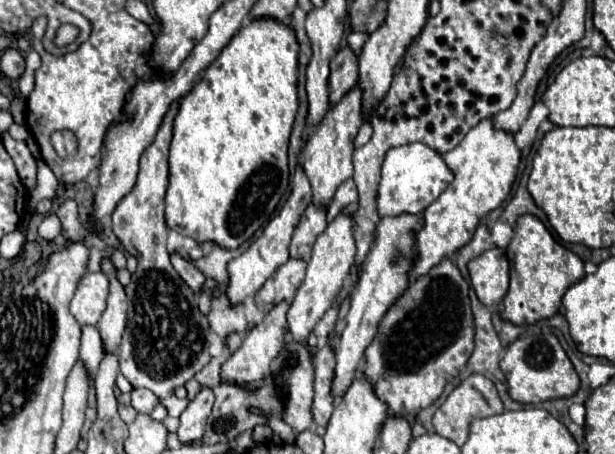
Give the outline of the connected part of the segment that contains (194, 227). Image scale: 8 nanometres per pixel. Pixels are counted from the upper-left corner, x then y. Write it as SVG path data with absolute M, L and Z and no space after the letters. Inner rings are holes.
M272 18L252 20L248 26L240 28L240 32L232 38L232 42L220 52L220 56L204 70L202 78L194 84L194 88L182 98L180 110L174 118L174 138L170 144L170 184L166 190L166 226L182 236L194 238L198 244L214 242L224 246L226 250L238 248L242 242L250 240L258 228L262 228L274 214L280 198L288 189L290 173L288 167L288 138L294 124L294 116L298 110L298 90L296 90L296 68L298 68L298 42L290 26L284 26Z

